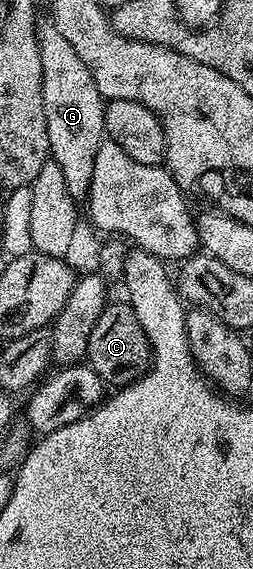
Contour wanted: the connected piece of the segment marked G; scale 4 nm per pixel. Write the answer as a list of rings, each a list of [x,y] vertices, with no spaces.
[[[45,21],[37,28],[37,44],[39,57],[43,61],[43,113],[47,117],[47,141],[49,154],[59,165],[67,183],[68,192],[76,201],[88,200],[91,189],[91,177],[95,177],[95,153],[99,153],[99,145],[106,142],[105,104],[107,100],[99,93],[95,85],[95,77],[91,77],[91,69],[83,65],[83,57],[75,53],[72,47],[59,33],[59,29],[51,21]]]

